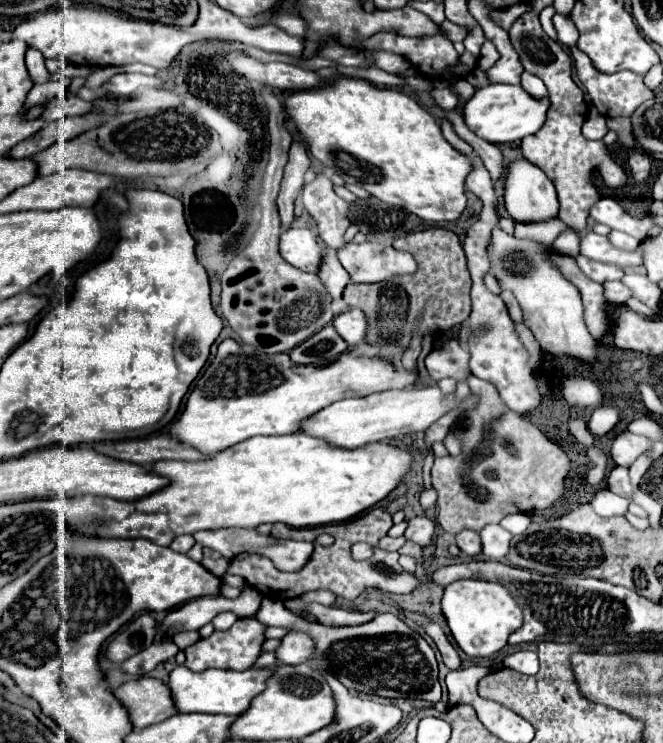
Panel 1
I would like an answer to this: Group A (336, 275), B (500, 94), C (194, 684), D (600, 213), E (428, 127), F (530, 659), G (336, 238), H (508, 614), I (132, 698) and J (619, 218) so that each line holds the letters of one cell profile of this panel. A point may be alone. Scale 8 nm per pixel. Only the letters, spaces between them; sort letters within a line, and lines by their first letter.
A
B
C
D J
E
F
G
H
I

